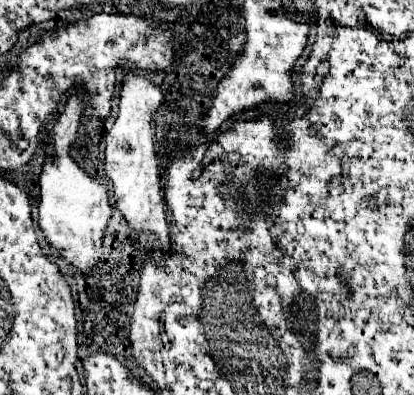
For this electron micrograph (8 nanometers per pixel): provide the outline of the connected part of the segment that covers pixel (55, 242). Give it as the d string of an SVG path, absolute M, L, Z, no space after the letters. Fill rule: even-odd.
M73 95L67 101L59 123L51 131L51 145L47 147L47 159L39 179L41 201L39 201L39 227L45 233L49 247L69 261L81 275L89 275L93 267L101 261L101 239L111 217L111 205L107 195L107 183L103 179L93 179L87 175L79 163L69 155L77 139L77 129L83 121L85 105L81 97Z

